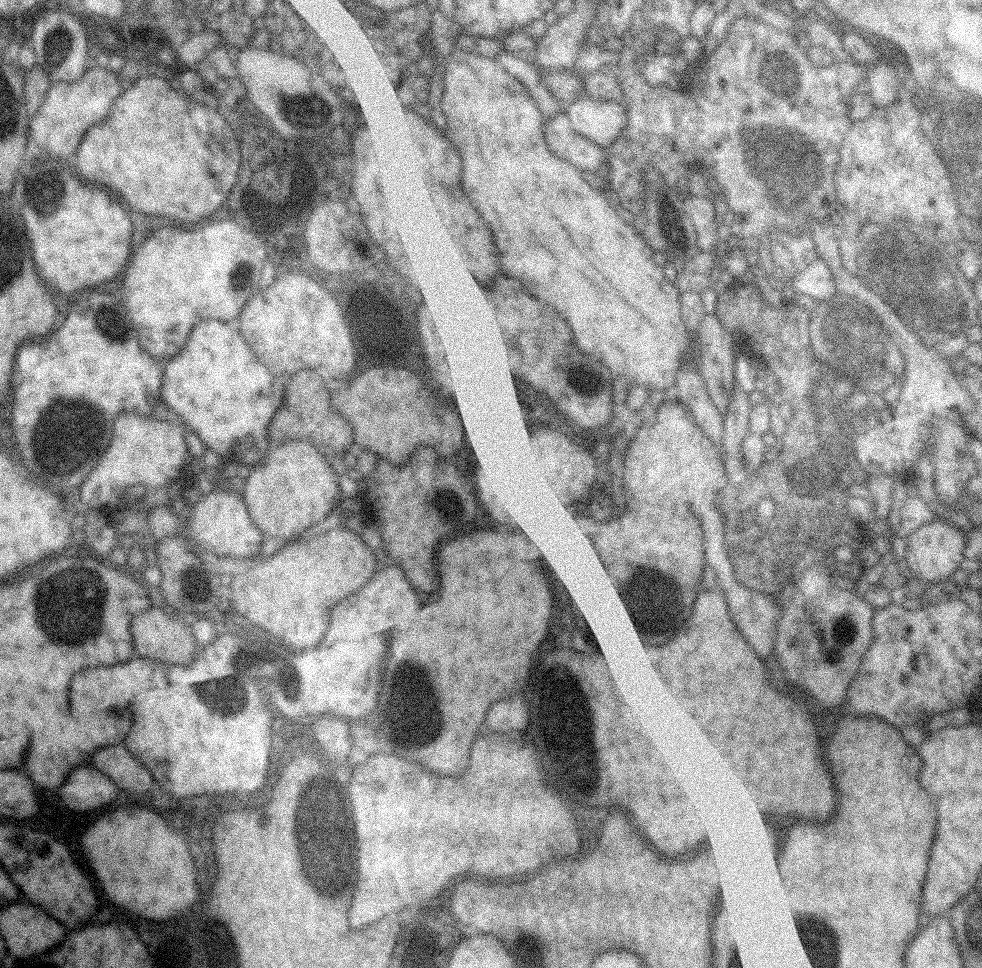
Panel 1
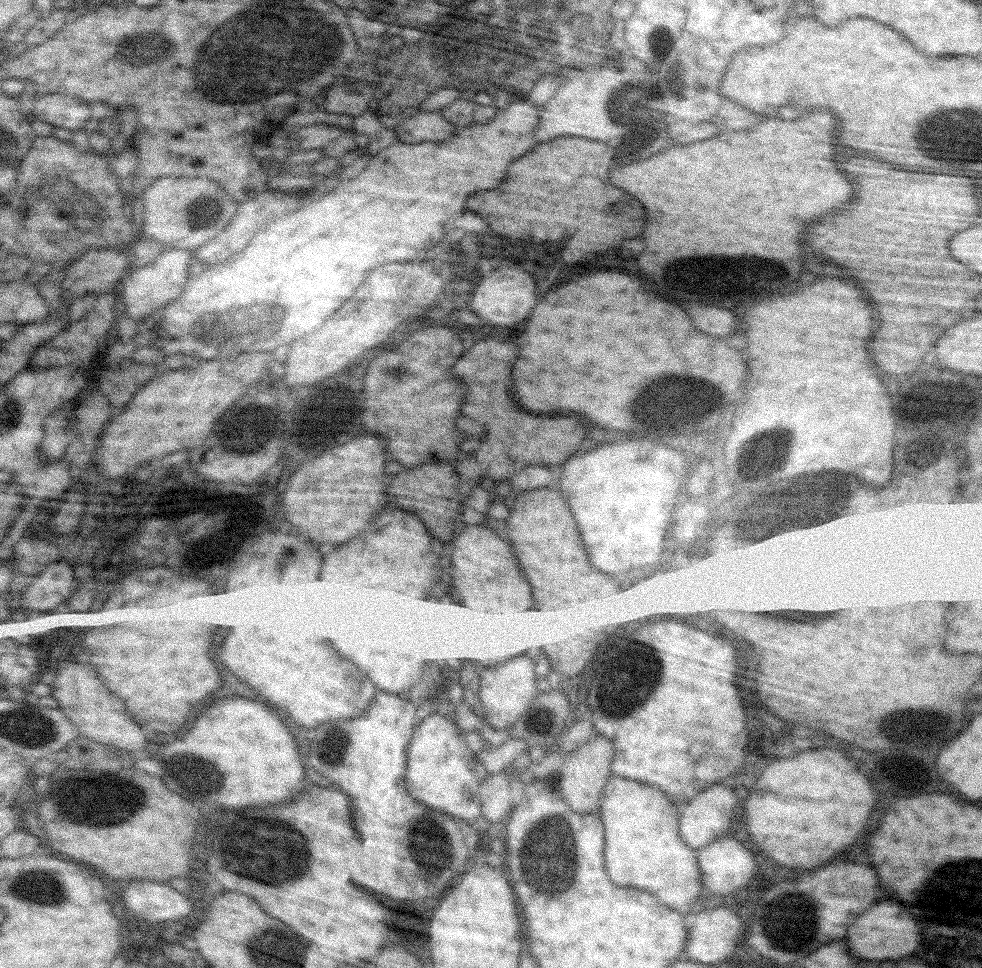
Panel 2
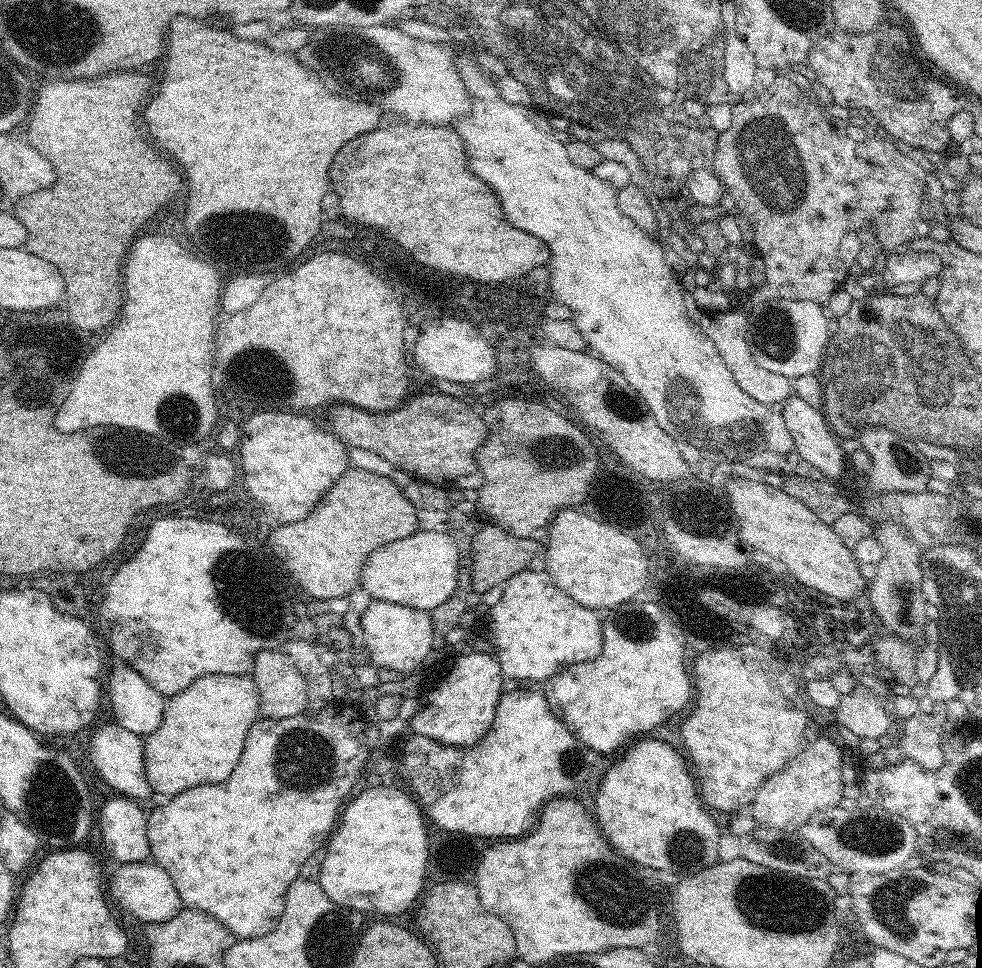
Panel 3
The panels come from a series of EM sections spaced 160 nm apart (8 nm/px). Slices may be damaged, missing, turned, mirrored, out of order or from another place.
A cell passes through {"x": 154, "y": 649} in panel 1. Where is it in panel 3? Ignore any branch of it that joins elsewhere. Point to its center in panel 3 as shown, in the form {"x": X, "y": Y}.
{"x": 283, "y": 690}

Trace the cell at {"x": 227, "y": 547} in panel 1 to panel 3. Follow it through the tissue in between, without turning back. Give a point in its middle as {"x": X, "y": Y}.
{"x": 402, "y": 638}

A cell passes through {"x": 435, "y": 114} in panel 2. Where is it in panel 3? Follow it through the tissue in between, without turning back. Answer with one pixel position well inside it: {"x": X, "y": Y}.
{"x": 631, "y": 201}

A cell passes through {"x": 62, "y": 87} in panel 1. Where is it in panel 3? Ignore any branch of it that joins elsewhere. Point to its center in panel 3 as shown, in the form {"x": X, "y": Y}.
{"x": 811, "y": 784}

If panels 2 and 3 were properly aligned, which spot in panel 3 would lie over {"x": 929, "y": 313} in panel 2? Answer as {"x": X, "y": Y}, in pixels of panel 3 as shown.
{"x": 65, "y": 256}

